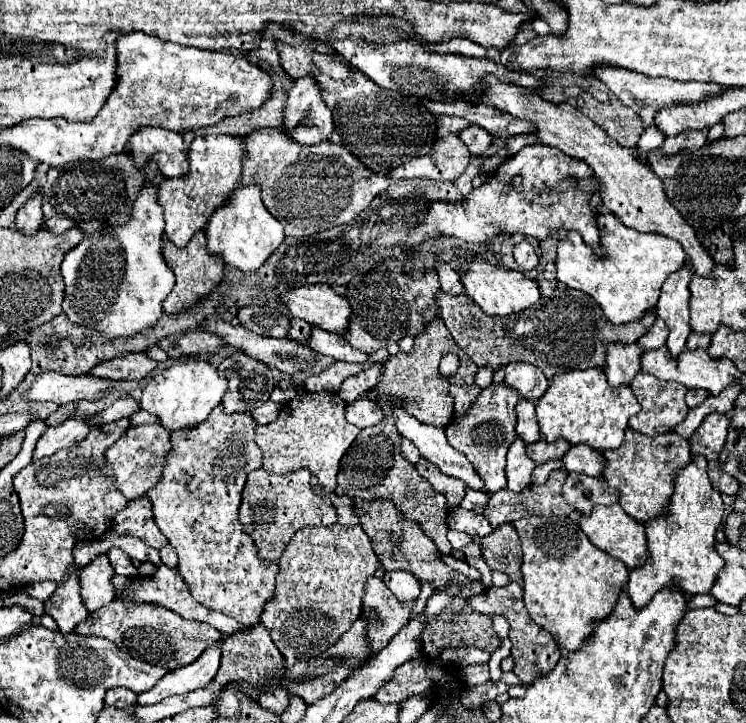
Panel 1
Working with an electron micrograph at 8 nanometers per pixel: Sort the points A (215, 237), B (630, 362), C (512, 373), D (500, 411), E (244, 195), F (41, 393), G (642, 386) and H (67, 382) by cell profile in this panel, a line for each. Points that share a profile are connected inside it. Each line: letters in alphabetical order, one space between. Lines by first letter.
A E
B
C
D
F H
G

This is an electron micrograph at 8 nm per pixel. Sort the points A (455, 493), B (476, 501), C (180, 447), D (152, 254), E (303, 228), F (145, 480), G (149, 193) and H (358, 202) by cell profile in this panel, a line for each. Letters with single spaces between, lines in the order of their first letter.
A
B
C
D G
E H
F

